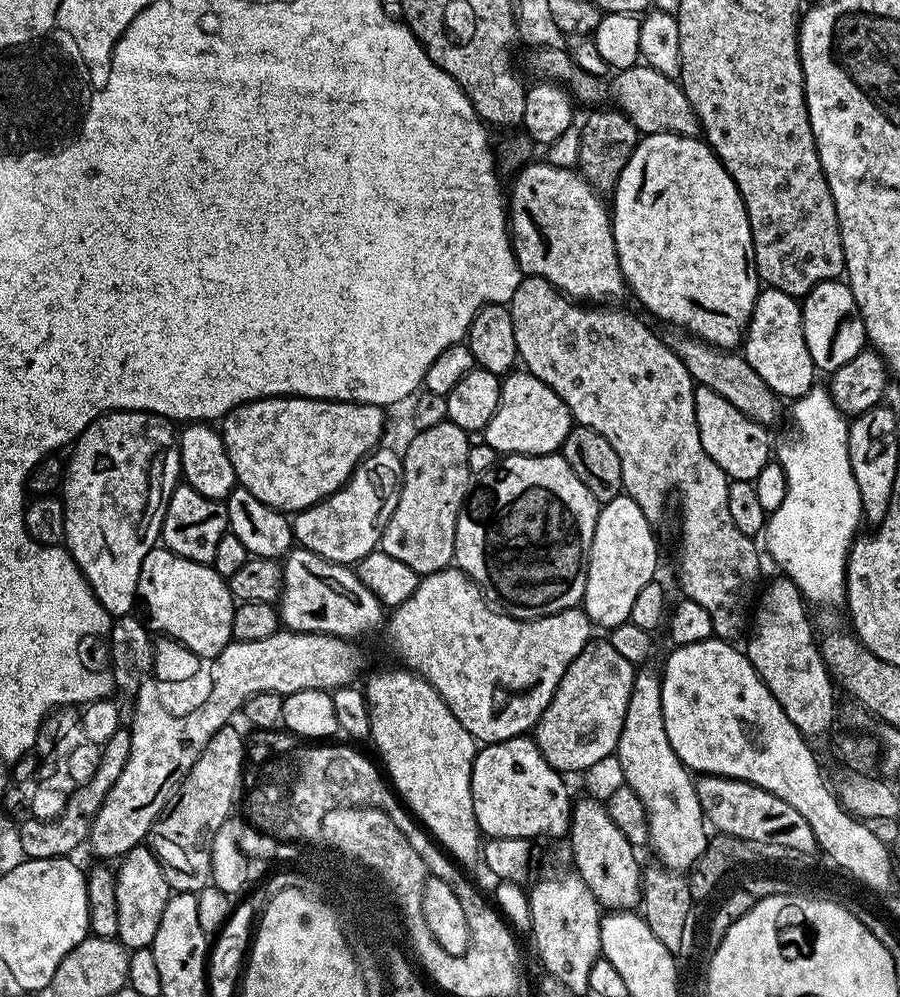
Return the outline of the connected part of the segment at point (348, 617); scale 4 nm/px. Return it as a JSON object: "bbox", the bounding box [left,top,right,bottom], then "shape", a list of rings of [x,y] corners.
{"bbox":[278,546,385,642],"shape":[[[299,546],[282,560],[282,579],[278,611],[283,627],[289,632],[324,632],[328,636],[342,636],[352,642],[364,636],[385,619],[385,609],[362,586],[349,565],[323,560],[318,554]]]}

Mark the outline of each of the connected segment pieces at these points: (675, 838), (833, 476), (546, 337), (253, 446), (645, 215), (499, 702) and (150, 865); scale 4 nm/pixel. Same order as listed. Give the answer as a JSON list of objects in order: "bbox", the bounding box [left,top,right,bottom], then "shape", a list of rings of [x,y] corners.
[{"bbox":[614,667,710,870],"shape":[[[648,667],[635,669],[630,702],[626,702],[626,722],[622,722],[622,734],[614,755],[621,762],[625,785],[632,788],[644,804],[650,848],[656,851],[655,859],[665,868],[688,870],[706,850],[710,832],[698,802],[693,773],[680,761],[678,754],[674,754],[674,746],[670,746],[670,738],[666,738],[661,673]]]},{"bbox":[768,386,862,605],"shape":[[[813,386],[806,394],[795,397],[791,404],[796,433],[781,446],[778,456],[782,470],[786,470],[786,498],[769,515],[768,552],[781,568],[779,571],[792,580],[809,605],[843,605],[848,551],[857,539],[856,527],[862,524],[858,485],[847,453],[850,420],[834,406],[824,386]]]},{"bbox":[510,276,760,641],"shape":[[[524,276],[518,290],[514,290],[510,307],[519,363],[562,398],[576,424],[598,430],[598,434],[614,446],[622,462],[624,492],[642,506],[642,514],[646,514],[648,520],[659,521],[664,512],[664,495],[671,488],[680,491],[680,504],[684,507],[684,525],[680,528],[680,588],[684,591],[681,593],[712,615],[715,639],[739,641],[744,623],[749,623],[749,609],[758,592],[756,579],[760,576],[760,556],[756,553],[757,541],[742,534],[730,519],[726,502],[730,477],[710,454],[706,454],[706,450],[702,450],[694,414],[696,388],[684,363],[634,313],[612,308],[616,306],[585,306],[559,292],[541,276]]]},{"bbox":[222,396,386,514],"shape":[[[267,396],[265,400],[252,400],[248,404],[232,409],[227,416],[223,417],[223,424],[222,435],[226,454],[230,458],[230,466],[234,466],[234,474],[239,487],[250,490],[250,494],[254,494],[254,498],[258,498],[266,506],[276,508],[285,514],[301,512],[303,508],[314,506],[319,500],[325,500],[327,496],[337,492],[346,481],[352,479],[352,471],[360,464],[361,460],[383,441],[380,440],[383,436],[384,439],[386,436],[386,412],[379,404],[351,404],[345,400],[311,400],[305,396]]]},{"bbox":[610,132,762,350],"shape":[[[659,132],[644,136],[637,143],[636,149],[630,154],[622,174],[616,179],[616,187],[610,196],[610,215],[612,217],[612,233],[614,234],[614,246],[618,254],[620,269],[624,275],[625,285],[640,299],[640,304],[652,316],[673,324],[673,329],[683,330],[685,333],[704,340],[713,348],[732,350],[743,341],[744,334],[748,330],[748,320],[752,317],[756,295],[762,290],[762,281],[756,274],[756,259],[754,258],[754,246],[752,245],[752,231],[748,221],[748,211],[740,197],[738,186],[732,180],[731,174],[724,169],[724,164],[716,153],[708,147],[703,139],[694,136],[679,136],[669,132]]]},{"bbox":[386,566,594,744],"shape":[[[455,566],[443,568],[423,577],[414,590],[414,594],[410,594],[410,598],[406,598],[406,602],[402,602],[402,606],[391,609],[386,620],[386,628],[387,624],[388,640],[392,643],[393,650],[400,655],[399,663],[407,668],[409,672],[414,672],[426,682],[430,682],[430,686],[434,686],[434,690],[438,690],[438,694],[444,699],[446,706],[450,706],[454,718],[458,718],[458,722],[462,722],[462,726],[474,739],[484,744],[493,744],[506,738],[523,736],[529,730],[535,729],[536,724],[540,721],[540,715],[543,714],[546,706],[552,701],[552,695],[558,686],[558,682],[562,682],[562,674],[566,674],[570,662],[574,662],[574,658],[578,658],[578,654],[594,636],[594,625],[588,619],[588,615],[584,613],[583,607],[580,606],[567,608],[537,620],[515,620],[513,616],[508,616],[505,612],[499,611],[489,604],[483,592],[480,591],[480,587],[473,580],[469,580],[465,572],[461,572]]]},{"bbox":[114,846,170,950],"shape":[[[148,846],[131,848],[119,864],[120,869],[116,868],[114,872],[118,914],[117,937],[129,950],[147,948],[151,945],[154,934],[158,934],[158,922],[170,895],[164,877],[164,865]]]}]

